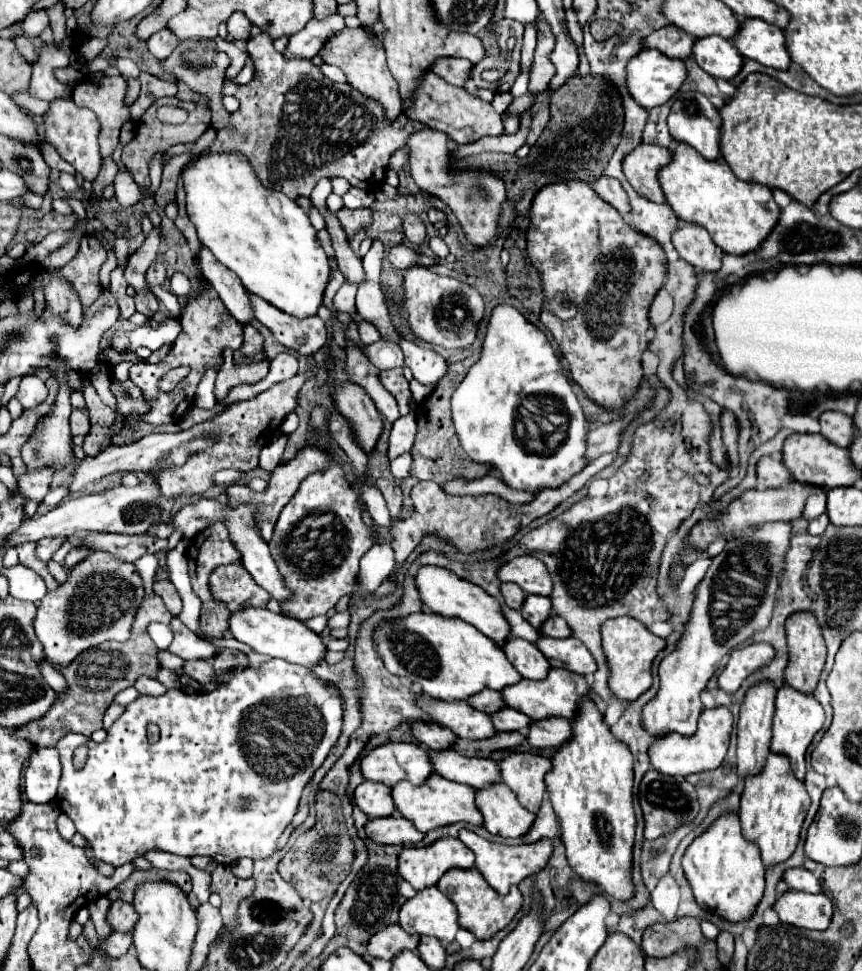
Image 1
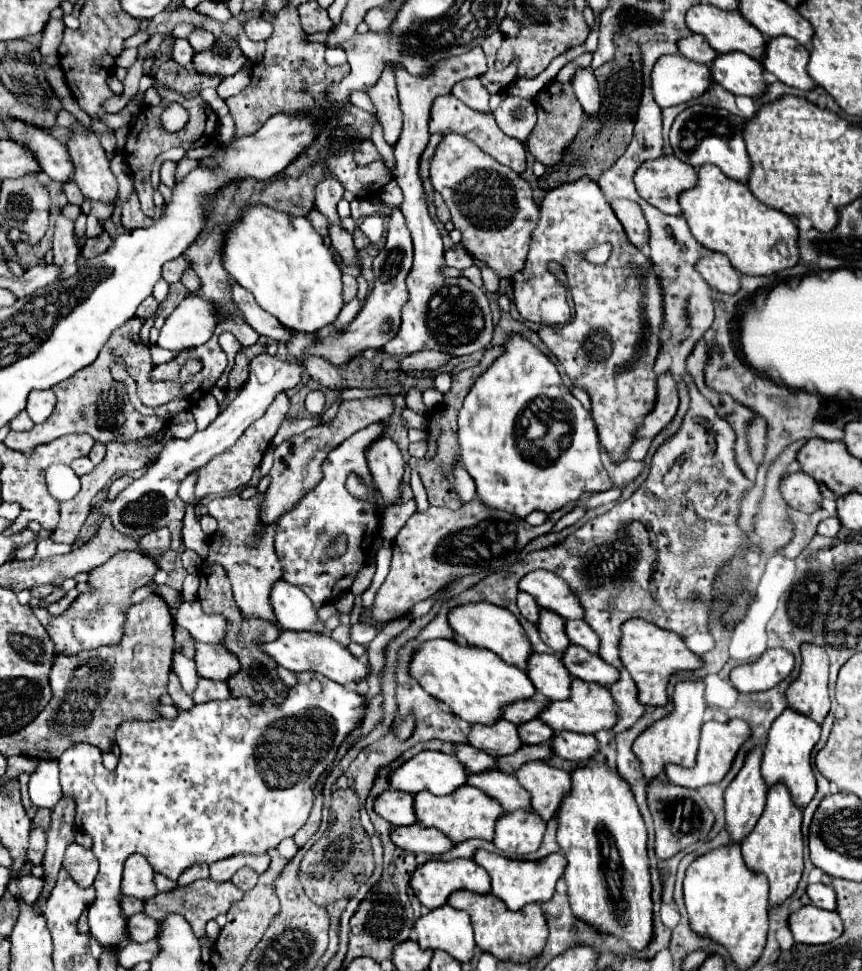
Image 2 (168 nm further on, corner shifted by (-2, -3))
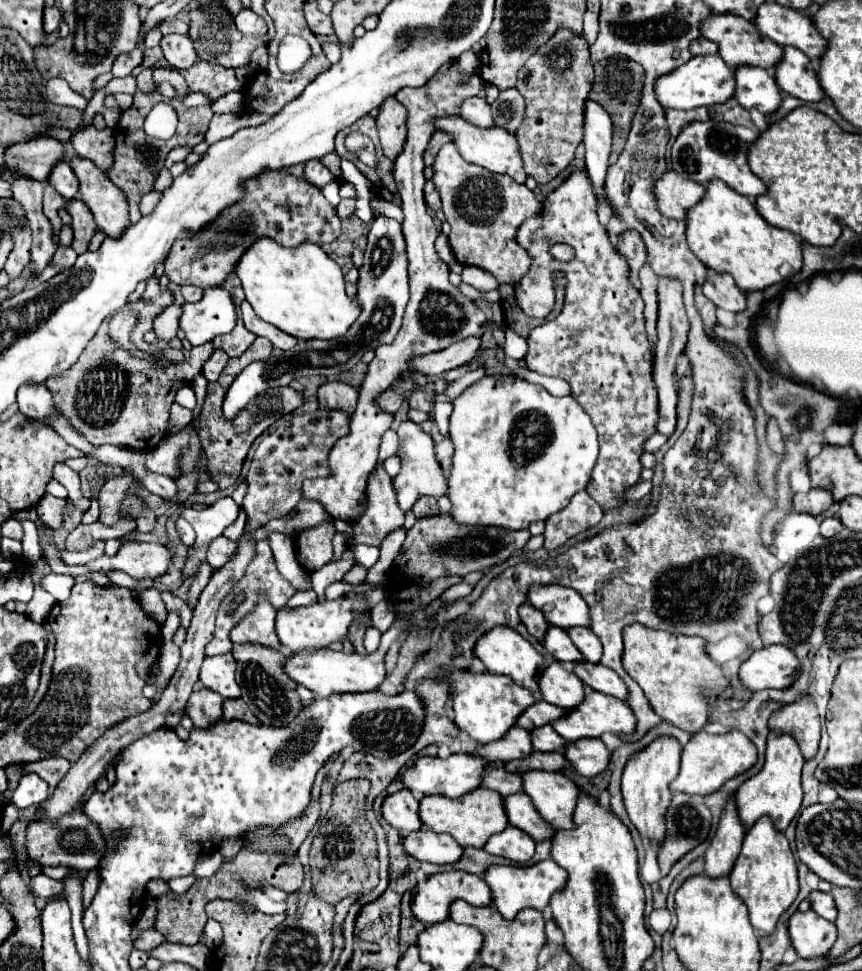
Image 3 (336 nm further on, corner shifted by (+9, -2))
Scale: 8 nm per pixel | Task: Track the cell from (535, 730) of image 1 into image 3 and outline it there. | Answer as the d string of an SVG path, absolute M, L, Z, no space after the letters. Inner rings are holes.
M579 739L567 743L563 755L573 765L573 769L585 777L601 773L611 761L611 751L601 743L601 739Z

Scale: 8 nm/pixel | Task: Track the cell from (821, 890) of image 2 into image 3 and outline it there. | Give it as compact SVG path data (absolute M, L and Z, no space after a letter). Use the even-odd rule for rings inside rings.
M813 891L809 895L809 903L811 903L811 909L815 913L819 913L821 917L829 919L829 921L835 921L837 917L837 907L835 907L835 901L829 893L823 893L823 891Z

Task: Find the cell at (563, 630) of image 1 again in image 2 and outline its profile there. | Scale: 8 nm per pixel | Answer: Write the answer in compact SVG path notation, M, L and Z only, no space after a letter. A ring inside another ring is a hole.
M570 620L570 622L566 622L566 634L568 634L572 644L582 646L586 650L592 650L592 654L598 654L600 638L584 620Z

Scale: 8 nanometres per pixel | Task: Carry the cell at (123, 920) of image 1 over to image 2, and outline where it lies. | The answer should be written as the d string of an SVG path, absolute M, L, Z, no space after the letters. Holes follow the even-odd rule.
M134 914L128 918L128 932L134 942L150 942L156 940L156 934L160 932L160 924L148 918L146 914Z

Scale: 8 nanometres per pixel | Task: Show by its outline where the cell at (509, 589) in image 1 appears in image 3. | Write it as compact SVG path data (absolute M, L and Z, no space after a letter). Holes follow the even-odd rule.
M523 603L523 605L519 607L519 617L521 617L523 625L527 627L527 631L529 631L535 639L541 641L543 635L545 635L545 629L547 629L547 621L545 621L543 613L539 613L539 609L535 609L533 605Z

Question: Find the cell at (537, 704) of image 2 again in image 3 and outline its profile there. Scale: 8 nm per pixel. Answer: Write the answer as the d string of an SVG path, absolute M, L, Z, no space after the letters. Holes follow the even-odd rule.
M535 701L533 705L529 705L519 717L517 717L517 725L523 729L535 729L539 725L547 725L549 721L561 717L565 711L561 707L549 705L545 701Z

